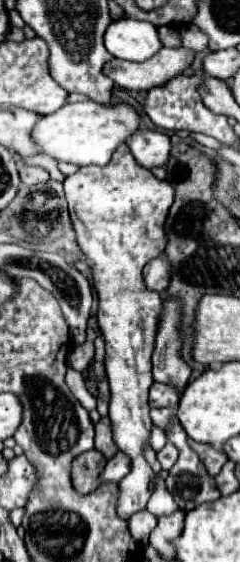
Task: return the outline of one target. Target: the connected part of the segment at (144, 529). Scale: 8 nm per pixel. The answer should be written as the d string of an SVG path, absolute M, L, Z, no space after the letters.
M147 509L133 514L131 516L131 535L133 535L133 539L141 545L147 545L151 529L155 527L155 521L157 521L157 517L153 513L149 513Z

